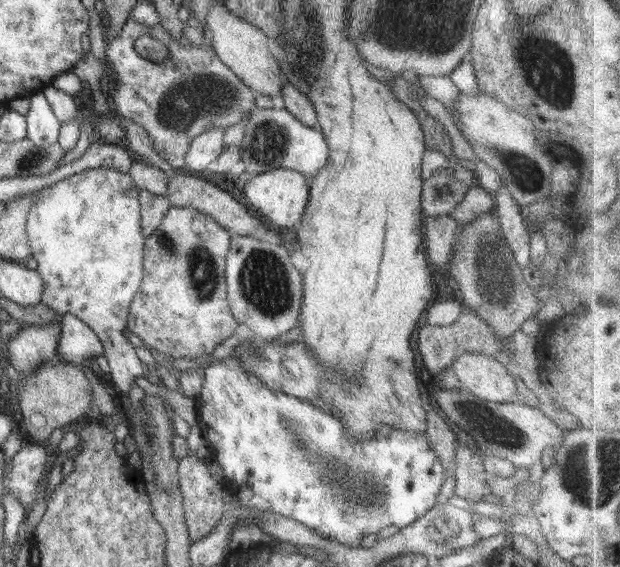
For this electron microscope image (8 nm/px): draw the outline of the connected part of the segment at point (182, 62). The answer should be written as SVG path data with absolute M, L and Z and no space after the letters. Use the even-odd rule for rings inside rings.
M130 16L122 26L121 32L106 43L105 52L112 68L109 101L113 112L130 118L142 126L150 138L154 140L154 150L168 164L172 164L176 168L184 166L190 143L199 134L210 130L210 128L227 129L232 124L240 122L255 106L253 90L244 85L244 82L222 62L213 47L198 47L198 45L194 46L192 43L180 41L180 39L176 41L160 24L145 26L135 22ZM143 34L161 40L166 46L169 56L163 63L156 63L138 55L134 49L134 42L138 36Z

